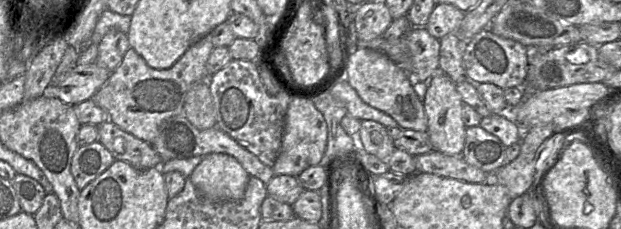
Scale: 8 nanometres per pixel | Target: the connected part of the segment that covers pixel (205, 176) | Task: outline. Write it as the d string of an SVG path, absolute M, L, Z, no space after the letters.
M224 153L205 155L189 177L197 191L210 201L240 200L249 178L242 165Z

